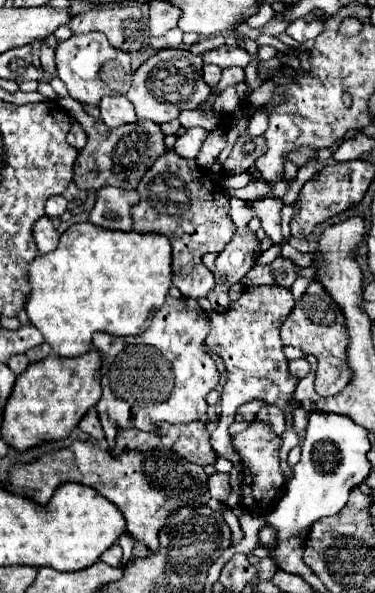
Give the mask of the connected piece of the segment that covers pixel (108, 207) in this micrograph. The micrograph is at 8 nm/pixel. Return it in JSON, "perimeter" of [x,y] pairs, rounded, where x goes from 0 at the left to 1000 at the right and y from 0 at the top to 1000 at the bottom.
{"perimeter":[[[320,317],[261,320],[256,344],[240,358],[240,374],[272,384],[309,384],[347,391],[357,374],[347,347],[363,341],[368,327],[357,320],[320,320]]]}

